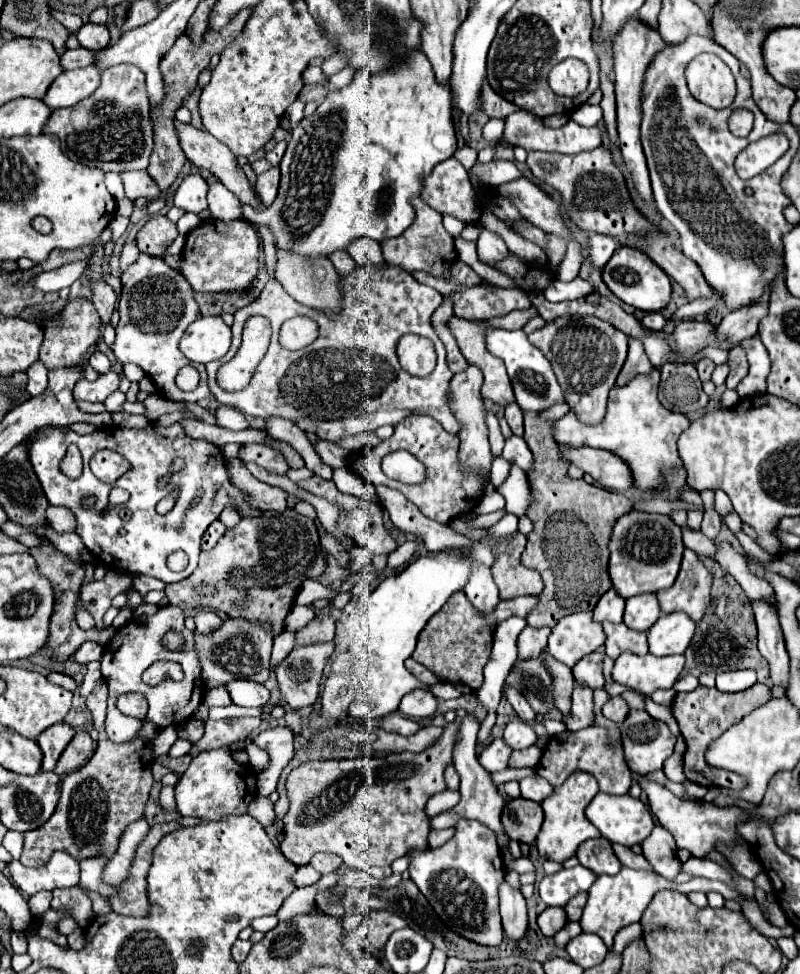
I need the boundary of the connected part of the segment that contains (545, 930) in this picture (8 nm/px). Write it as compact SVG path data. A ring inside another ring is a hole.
M546 908L538 916L538 926L544 936L554 936L560 928L564 928L566 922L566 912L562 908Z

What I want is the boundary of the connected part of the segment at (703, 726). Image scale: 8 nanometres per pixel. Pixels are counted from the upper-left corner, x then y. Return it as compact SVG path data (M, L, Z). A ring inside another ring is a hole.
M760 682L748 690L734 692L734 694L726 694L726 692L720 692L716 688L706 688L706 686L698 686L692 692L678 694L674 704L672 704L672 714L678 720L680 732L686 740L686 746L688 746L686 754L684 754L684 776L686 776L686 780L696 782L696 784L706 786L706 788L708 786L718 786L718 788L728 788L728 790L744 788L742 776L736 776L736 772L712 768L710 764L704 762L704 752L706 752L706 746L710 744L710 740L724 734L724 730L738 724L746 714L750 714L758 706L766 704L770 698L772 698L770 688L766 684L760 684Z

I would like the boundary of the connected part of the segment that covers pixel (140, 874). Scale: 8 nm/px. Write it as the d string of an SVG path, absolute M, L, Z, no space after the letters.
M164 822L164 824L156 824L150 828L148 836L138 844L136 848L136 856L132 860L132 868L126 876L126 880L122 880L116 886L116 894L108 898L110 908L116 914L124 914L124 916L144 916L150 908L148 900L146 900L146 872L150 868L152 862L152 850L154 846L170 832L176 832L184 828L178 822Z

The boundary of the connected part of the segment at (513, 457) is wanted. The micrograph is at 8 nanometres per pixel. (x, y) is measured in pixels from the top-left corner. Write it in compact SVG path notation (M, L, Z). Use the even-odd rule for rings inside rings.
M512 436L510 440L506 440L506 446L504 446L504 454L502 454L510 464L516 464L518 468L522 468L524 472L530 472L532 470L532 464L534 464L534 456L528 448L528 444L518 438L518 436Z

